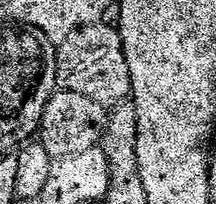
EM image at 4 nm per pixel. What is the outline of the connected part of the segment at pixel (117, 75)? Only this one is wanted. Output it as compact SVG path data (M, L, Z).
M101 23L87 25L75 29L65 41L59 42L56 51L56 84L66 92L77 92L95 103L105 107L115 107L121 101L127 101L132 95L132 80L130 79L130 63L126 63L126 51L120 38L120 30L115 24Z

